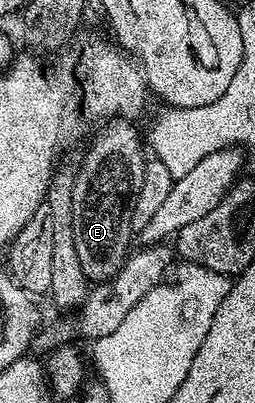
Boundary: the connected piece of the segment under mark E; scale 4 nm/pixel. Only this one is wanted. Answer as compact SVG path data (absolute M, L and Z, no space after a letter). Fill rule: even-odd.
M112 118L88 148L84 161L79 161L74 182L73 230L74 247L82 270L89 281L109 280L130 255L128 243L134 240L132 203L138 186L142 186L142 170L146 159L146 144L127 124L127 119Z

